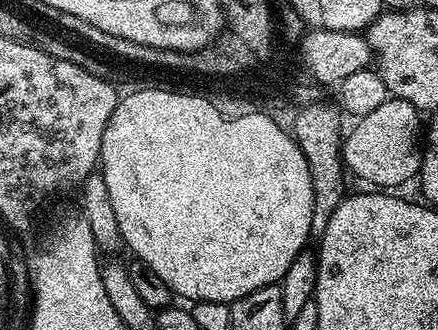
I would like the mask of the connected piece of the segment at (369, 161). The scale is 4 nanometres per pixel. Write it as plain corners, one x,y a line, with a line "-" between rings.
388,97
380,107
361,118
358,127
342,141
344,167
375,188
395,190
418,175
422,155
417,144
421,134
420,111
407,100

